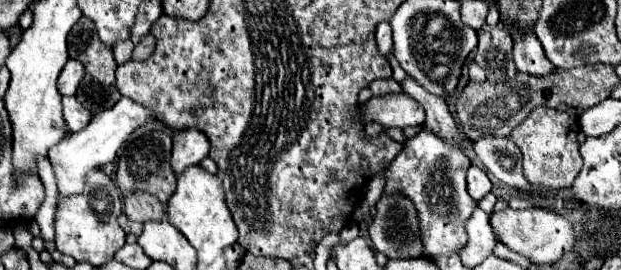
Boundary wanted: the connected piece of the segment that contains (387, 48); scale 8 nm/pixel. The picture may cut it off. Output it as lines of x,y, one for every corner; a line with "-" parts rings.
379,23
377,31
375,31
375,37
377,37
377,47
379,47
381,55
389,57
393,53
393,41
391,41
391,27
389,27
389,23

